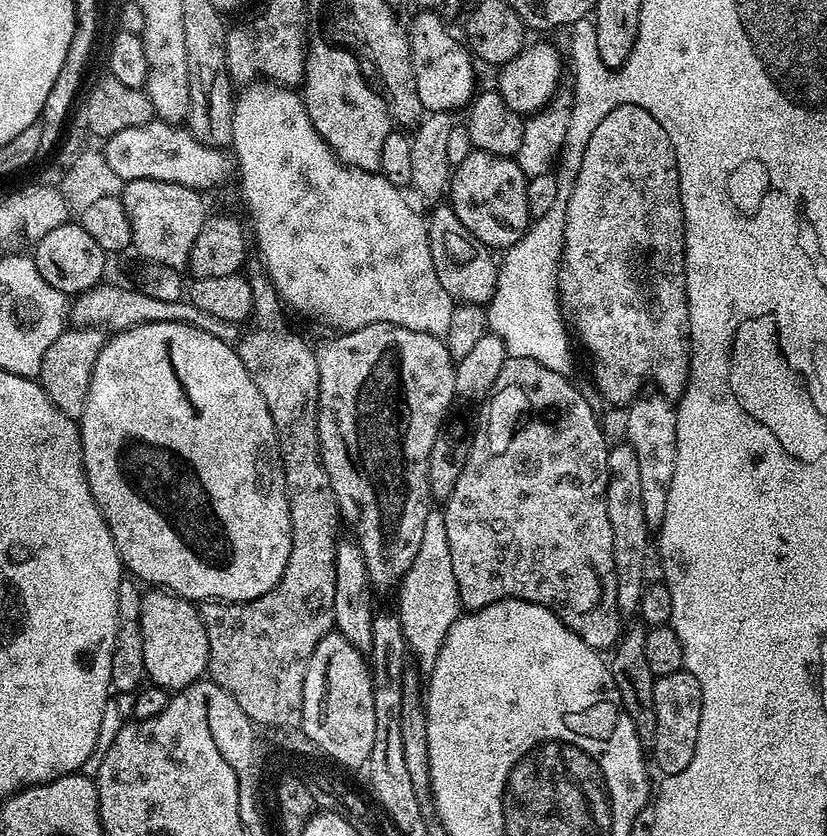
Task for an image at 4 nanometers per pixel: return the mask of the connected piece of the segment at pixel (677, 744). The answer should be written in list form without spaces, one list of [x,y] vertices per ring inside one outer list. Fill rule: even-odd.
[[[686,670],[656,677],[654,682],[654,710],[656,711],[656,764],[664,776],[673,776],[694,758],[694,750],[698,742],[700,715],[702,714],[702,690],[698,686],[698,678]]]

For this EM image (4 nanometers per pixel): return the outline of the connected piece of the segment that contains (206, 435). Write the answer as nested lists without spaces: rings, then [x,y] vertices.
[[[178,322],[139,324],[115,333],[105,339],[104,348],[98,354],[98,362],[94,362],[86,406],[79,418],[78,427],[80,445],[84,451],[84,473],[92,497],[104,515],[120,552],[120,563],[127,571],[129,568],[138,579],[145,580],[148,586],[167,590],[173,596],[193,602],[243,604],[258,599],[279,582],[292,549],[292,511],[288,505],[290,493],[270,410],[246,366],[242,366],[239,351],[229,341],[219,340],[214,338],[214,334],[206,334],[194,326]]]

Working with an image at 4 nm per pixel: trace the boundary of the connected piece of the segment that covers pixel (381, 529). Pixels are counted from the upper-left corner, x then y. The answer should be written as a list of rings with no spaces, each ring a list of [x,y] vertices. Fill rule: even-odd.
[[[368,324],[353,332],[336,334],[333,340],[325,342],[321,348],[315,349],[320,375],[320,402],[316,417],[318,418],[318,434],[320,435],[320,462],[330,478],[330,486],[336,495],[336,505],[345,525],[352,524],[352,532],[356,535],[355,543],[360,549],[366,562],[368,583],[373,589],[395,589],[403,580],[406,570],[414,562],[418,554],[418,546],[422,546],[422,530],[426,526],[426,518],[430,511],[432,492],[428,488],[428,459],[434,446],[434,438],[438,438],[445,427],[444,415],[448,412],[452,400],[457,399],[454,390],[454,374],[456,373],[452,355],[448,353],[447,343],[441,337],[431,336],[429,332],[406,330],[397,324]]]

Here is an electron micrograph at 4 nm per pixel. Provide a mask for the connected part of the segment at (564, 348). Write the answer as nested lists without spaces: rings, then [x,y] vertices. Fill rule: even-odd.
[[[560,192],[560,200],[554,200],[548,216],[542,214],[535,217],[522,238],[507,248],[501,255],[504,257],[499,257],[496,289],[486,308],[491,335],[501,340],[508,356],[542,362],[542,366],[567,377],[573,375],[572,352],[568,349],[569,333],[562,319],[558,277],[560,256],[564,252],[564,223],[569,198],[568,192]]]

